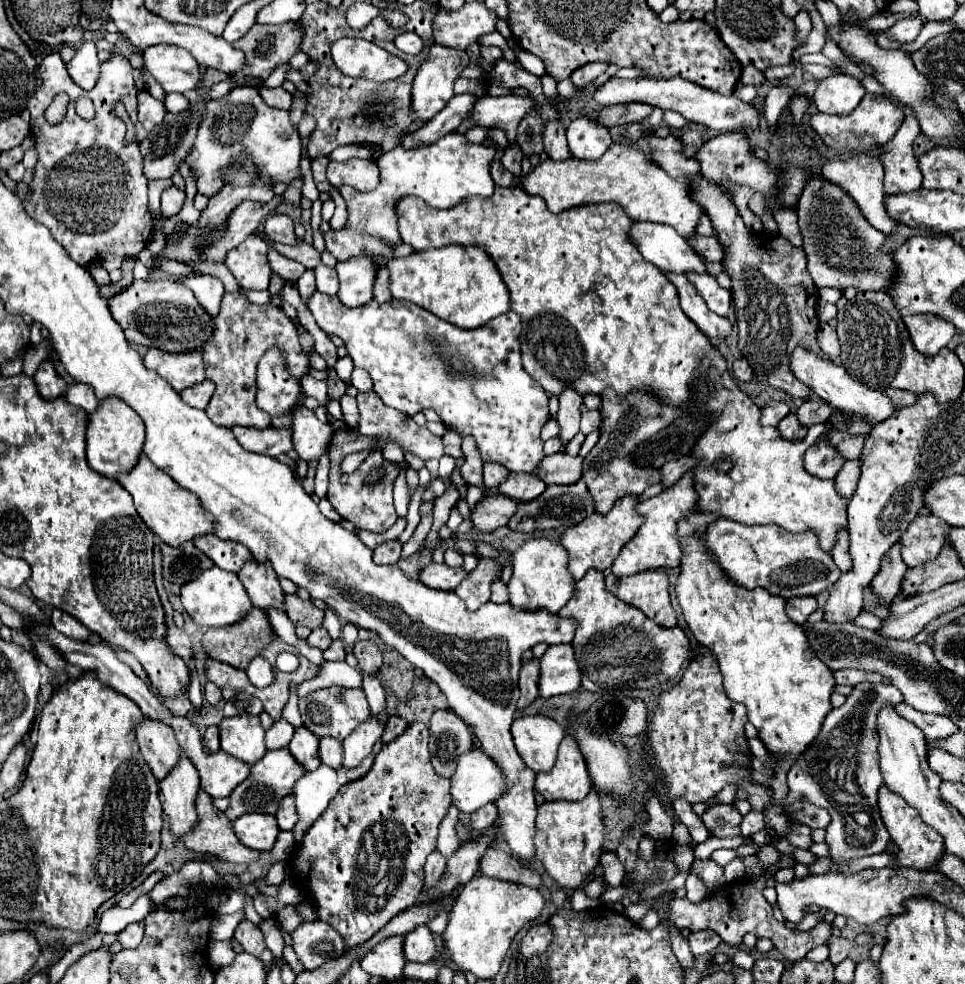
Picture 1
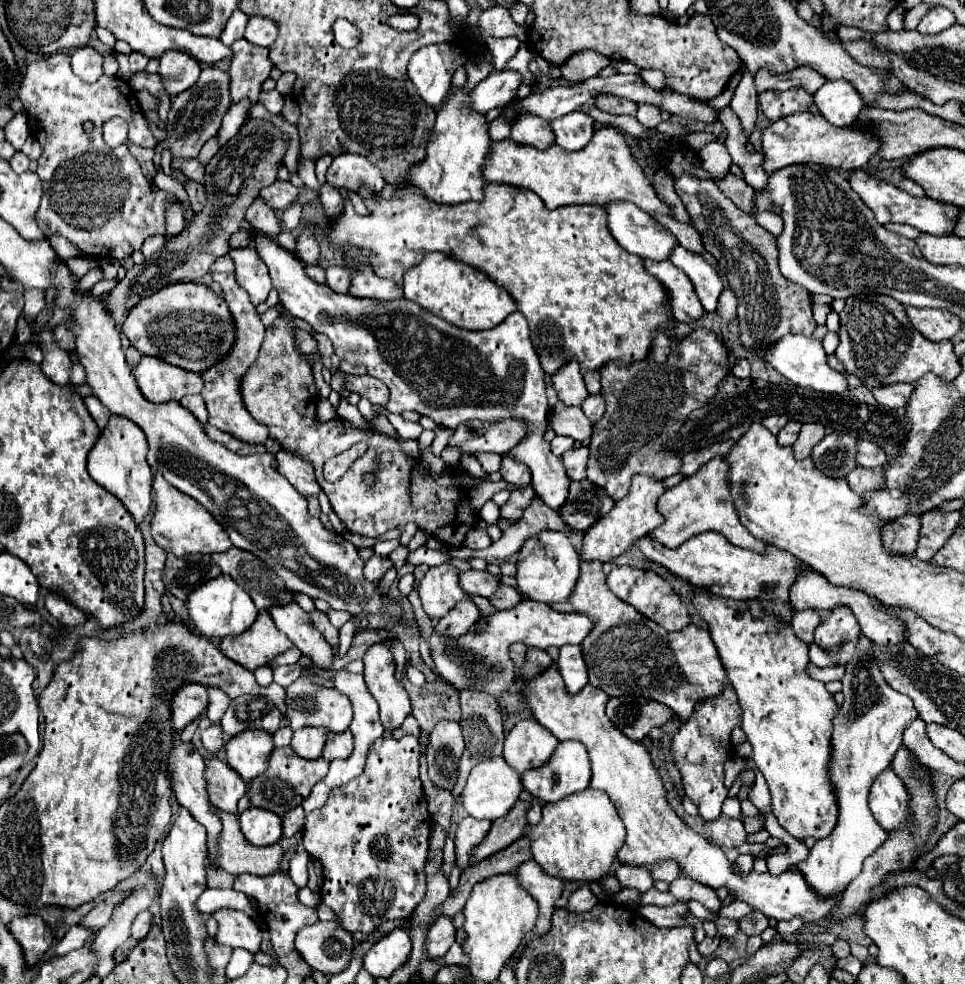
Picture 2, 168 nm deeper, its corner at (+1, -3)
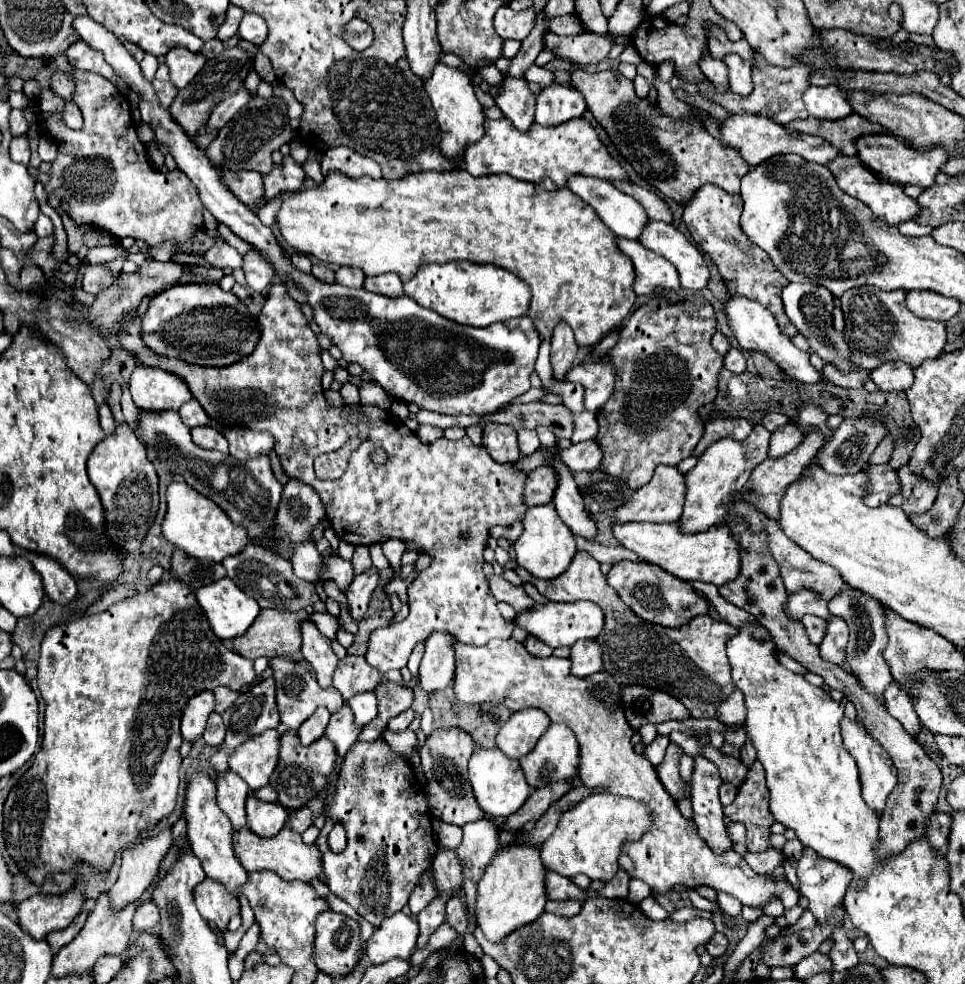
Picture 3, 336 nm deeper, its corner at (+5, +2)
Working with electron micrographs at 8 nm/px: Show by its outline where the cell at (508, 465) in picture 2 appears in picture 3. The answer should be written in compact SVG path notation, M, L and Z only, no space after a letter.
M501 424L483 426L483 446L495 462L517 462L521 458L517 446L517 432Z

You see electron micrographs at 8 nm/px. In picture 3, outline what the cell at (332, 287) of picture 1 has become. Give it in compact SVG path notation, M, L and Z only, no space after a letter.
M339 268L335 272L337 284L343 284L347 288L363 288L365 282L365 272L361 272L361 268Z

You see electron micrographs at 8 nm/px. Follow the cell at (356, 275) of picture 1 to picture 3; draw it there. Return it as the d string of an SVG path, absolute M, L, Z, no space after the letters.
M393 272L393 274L381 274L381 276L373 276L365 280L365 290L375 292L375 294L383 294L389 298L397 298L403 296L403 284L401 278Z

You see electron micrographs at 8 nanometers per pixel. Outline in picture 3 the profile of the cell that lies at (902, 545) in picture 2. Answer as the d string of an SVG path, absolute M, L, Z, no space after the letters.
M901 466L897 474L901 480L901 494L891 498L889 504L903 508L907 516L927 512L937 496L937 484L929 484L929 480L913 476L913 472L909 472L909 466Z

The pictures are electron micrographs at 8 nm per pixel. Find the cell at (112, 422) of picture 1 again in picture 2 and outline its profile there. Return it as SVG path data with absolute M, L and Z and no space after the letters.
M111 415L109 425L101 431L97 443L93 445L93 449L89 451L89 457L87 457L89 475L109 493L113 493L117 499L121 499L125 503L125 507L129 509L129 513L133 513L137 523L141 523L151 511L153 473L145 461L145 455L147 455L145 433L141 433L141 429L137 429L137 425L133 425L133 421L125 421L123 417Z

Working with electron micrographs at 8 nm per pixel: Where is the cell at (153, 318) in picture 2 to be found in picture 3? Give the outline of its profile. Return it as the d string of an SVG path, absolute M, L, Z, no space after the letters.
M207 282L207 284L177 284L161 294L157 294L151 300L149 310L143 314L143 340L145 344L155 350L161 356L171 356L171 358L179 358L185 360L189 364L199 364L199 366L231 366L235 362L239 362L241 358L249 356L259 338L259 324L257 318L253 318L247 308L243 306L243 302L231 294L231 292L223 292L219 288L219 284L215 282Z

